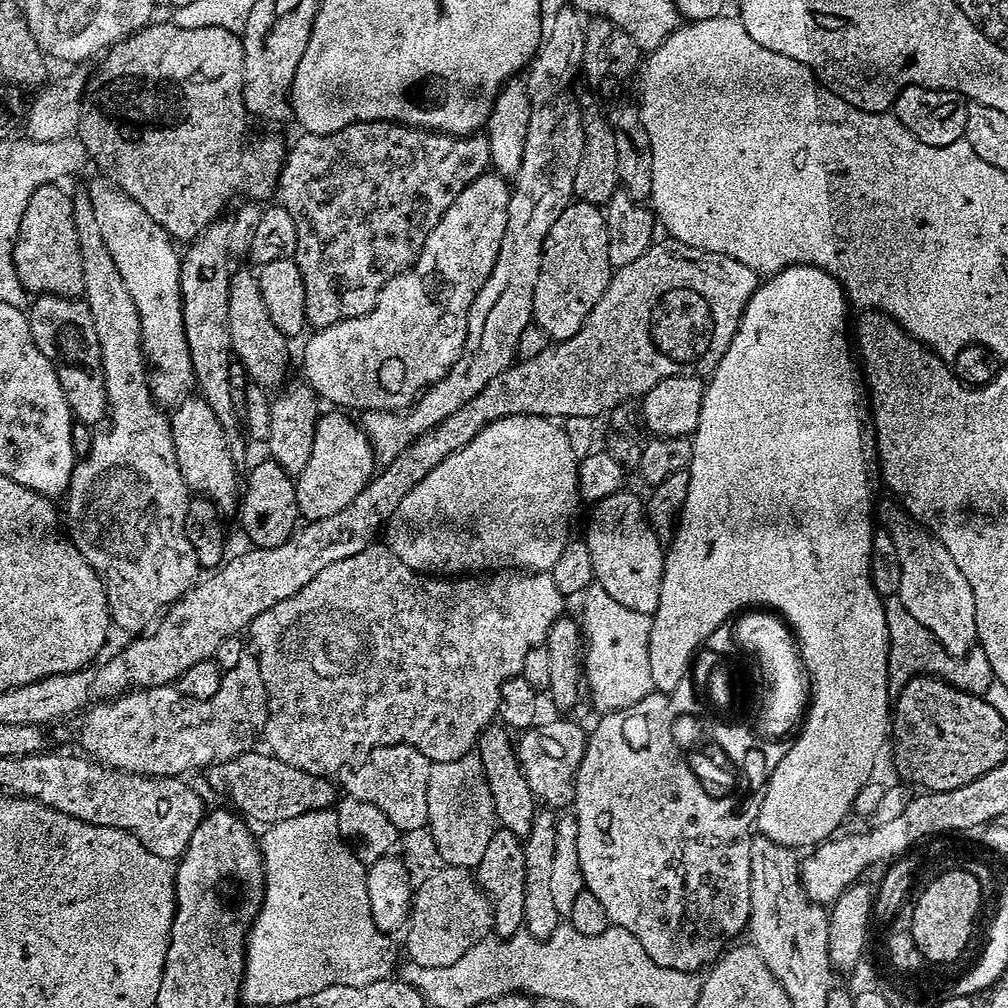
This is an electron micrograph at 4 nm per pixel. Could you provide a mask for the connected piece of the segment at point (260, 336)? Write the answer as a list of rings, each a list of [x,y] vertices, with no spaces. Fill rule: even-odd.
[[[251,267],[240,268],[231,273],[228,282],[228,333],[232,352],[244,367],[247,379],[265,390],[276,390],[285,383],[288,372],[289,341],[270,322],[266,314],[266,302],[262,302],[260,277]],[[252,270],[252,272],[251,272]]]

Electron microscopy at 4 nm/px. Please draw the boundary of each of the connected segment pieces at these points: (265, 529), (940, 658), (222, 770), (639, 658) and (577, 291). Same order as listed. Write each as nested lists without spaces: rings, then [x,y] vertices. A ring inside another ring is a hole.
[[[263,458],[248,472],[248,481],[243,481],[240,500],[240,528],[248,535],[248,544],[258,548],[282,546],[296,531],[301,519],[296,497],[296,482],[278,462]]]
[[[899,595],[889,596],[884,600],[884,613],[888,631],[889,689],[902,689],[906,686],[906,682],[925,674],[943,678],[963,692],[984,694],[987,693],[987,688],[994,684],[992,667],[979,646],[973,646],[963,658],[949,656],[934,638],[934,634],[930,634],[930,630],[926,630],[926,626],[922,626],[922,622],[918,622],[918,618],[914,618],[914,614],[906,610],[906,606],[902,606]]]
[[[256,751],[243,752],[232,760],[210,764],[206,769],[209,786],[229,796],[233,804],[231,807],[241,817],[249,821],[257,820],[260,826],[271,826],[286,818],[295,818],[298,814],[331,809],[337,803],[338,788],[333,781],[331,784],[328,776],[315,776],[306,770],[298,770],[298,766],[282,762],[267,751]]]
[[[596,581],[582,594],[583,600],[580,621],[585,645],[584,676],[592,702],[600,714],[628,708],[654,690],[649,662],[652,618],[627,609]]]
[[[581,199],[568,203],[562,210],[562,214],[554,218],[554,226],[550,226],[544,239],[540,255],[540,269],[532,294],[532,320],[553,341],[565,340],[578,334],[590,310],[594,310],[598,298],[602,298],[613,271],[606,246],[606,222],[603,211],[597,205]]]

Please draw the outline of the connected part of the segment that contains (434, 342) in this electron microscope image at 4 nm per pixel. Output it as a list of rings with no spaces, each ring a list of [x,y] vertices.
[[[485,174],[479,176],[474,182],[467,184],[462,190],[462,194],[458,194],[458,198],[454,198],[452,205],[440,216],[440,221],[436,223],[434,230],[430,230],[430,234],[426,238],[422,250],[416,256],[415,262],[412,263],[412,267],[407,268],[404,272],[399,272],[397,276],[390,278],[386,282],[386,286],[378,294],[376,305],[371,310],[366,314],[355,316],[349,320],[340,320],[338,323],[331,324],[325,328],[317,328],[311,333],[313,336],[304,344],[303,379],[316,392],[321,401],[329,400],[332,403],[329,405],[339,406],[344,410],[360,408],[359,410],[370,412],[400,412],[407,408],[424,389],[430,387],[434,382],[438,382],[447,374],[450,366],[454,366],[454,362],[459,358],[462,346],[466,342],[470,306],[474,302],[478,290],[484,285],[486,278],[490,278],[490,274],[494,270],[494,262],[498,258],[498,250],[502,246],[502,234],[506,230],[509,195],[509,181],[499,174]]]

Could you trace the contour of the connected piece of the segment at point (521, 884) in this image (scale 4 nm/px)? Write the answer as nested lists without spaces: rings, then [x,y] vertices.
[[[497,827],[482,853],[482,862],[478,862],[474,875],[476,883],[492,903],[492,932],[497,937],[507,938],[521,931],[526,910],[526,858],[521,837]]]

